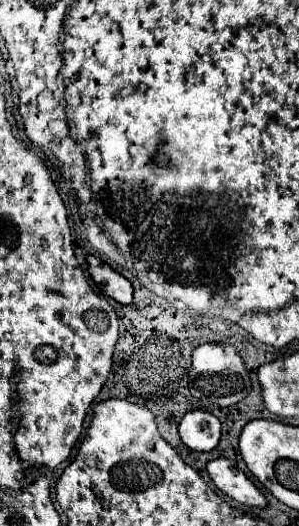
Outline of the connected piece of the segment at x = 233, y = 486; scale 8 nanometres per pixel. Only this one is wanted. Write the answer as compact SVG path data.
M226 457L212 459L206 469L210 473L212 483L228 497L250 507L266 507L266 497L232 459Z

